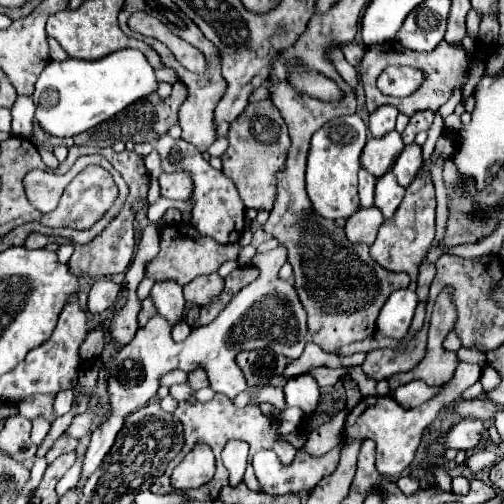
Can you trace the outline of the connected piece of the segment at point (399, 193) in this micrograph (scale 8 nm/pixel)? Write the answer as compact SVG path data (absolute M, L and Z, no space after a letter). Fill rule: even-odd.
M392 172L384 174L376 182L376 194L374 194L374 206L382 210L384 218L394 216L398 204L404 198L404 188L396 182L396 176Z

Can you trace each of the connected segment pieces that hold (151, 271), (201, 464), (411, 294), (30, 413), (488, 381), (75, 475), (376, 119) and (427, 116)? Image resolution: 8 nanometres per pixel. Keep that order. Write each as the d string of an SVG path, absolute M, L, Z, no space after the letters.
M190 224L168 226L168 228L162 230L160 254L148 264L146 276L154 278L154 280L174 278L174 280L178 280L184 286L188 282L192 282L196 276L216 272L226 260L236 260L238 258L238 250L240 250L238 244L234 244L234 246L220 246L216 240L210 240L206 236L198 236L198 232Z
M196 442L196 446L182 458L170 476L174 490L200 488L212 480L216 472L216 460L212 448L206 442Z
M409 288L392 292L386 304L382 306L382 312L378 314L376 330L386 338L402 340L410 330L410 322L414 318L414 310L418 303L416 292Z
M34 394L34 396L28 396L24 400L20 400L18 404L18 412L26 418L46 418L48 422L54 422L56 420L56 414L54 414L54 394Z
M486 366L484 370L482 370L482 376L480 376L480 382L482 382L482 386L484 386L484 390L488 392L494 384L498 384L498 374L490 368L490 366Z
M82 456L74 462L74 466L66 472L66 476L58 482L58 486L56 486L56 494L58 494L58 500L78 482L78 478L80 478L80 470L82 470Z
M380 106L376 112L372 112L370 114L370 124L368 124L372 136L382 138L390 130L394 130L396 116L398 116L398 108L394 108L394 106Z
M416 112L414 116L410 116L410 124L406 126L406 130L402 132L404 136L404 144L412 144L414 136L422 130L428 130L434 122L434 114L432 112Z

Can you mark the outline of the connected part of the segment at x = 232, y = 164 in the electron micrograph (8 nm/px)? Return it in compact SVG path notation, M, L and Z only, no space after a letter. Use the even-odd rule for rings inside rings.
M270 102L248 104L238 120L234 120L234 124L230 126L228 142L228 150L222 154L224 174L236 184L246 208L270 210L274 202L274 174L278 172L278 168L282 168L282 162L286 160L290 148L288 128L282 114Z

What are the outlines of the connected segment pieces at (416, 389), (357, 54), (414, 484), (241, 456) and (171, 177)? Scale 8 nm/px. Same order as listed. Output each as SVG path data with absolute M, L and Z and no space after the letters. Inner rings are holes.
M408 382L408 384L402 384L398 386L398 390L394 390L394 398L398 404L402 404L404 408L416 408L420 406L422 402L434 398L436 394L440 394L442 388L430 388L428 384L424 382Z
M350 42L350 44L344 44L344 46L342 46L342 52L344 52L346 60L348 60L352 66L358 66L360 60L362 60L362 56L364 56L364 52L366 52L366 48L364 48L362 44Z
M408 474L408 476L398 478L398 480L396 480L396 484L400 486L400 490L402 490L406 496L412 496L414 492L418 492L418 490L420 490L420 482L418 482L416 478L412 478L410 474Z
M230 440L222 450L222 462L230 472L230 484L240 484L248 462L248 444L242 440Z
M174 172L174 174L162 174L160 176L160 188L162 196L166 198L180 198L188 200L192 196L192 178L188 172Z

